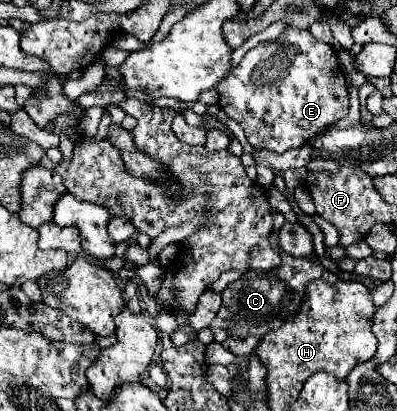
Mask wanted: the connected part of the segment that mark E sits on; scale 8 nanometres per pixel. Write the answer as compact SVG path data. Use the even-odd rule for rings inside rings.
M290 27L276 41L256 45L216 89L220 107L242 125L250 145L274 153L306 145L346 117L350 109L348 83L336 51L328 43L314 39L306 29Z

